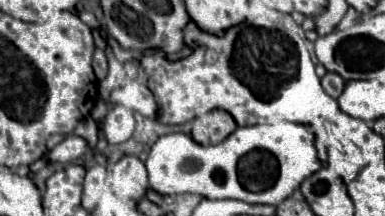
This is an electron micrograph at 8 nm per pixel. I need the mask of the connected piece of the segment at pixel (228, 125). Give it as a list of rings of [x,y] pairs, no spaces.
[[[215,109],[193,121],[191,137],[201,145],[215,145],[215,143],[221,143],[225,137],[229,137],[233,129],[237,129],[237,123],[233,121],[233,117],[227,111]]]

